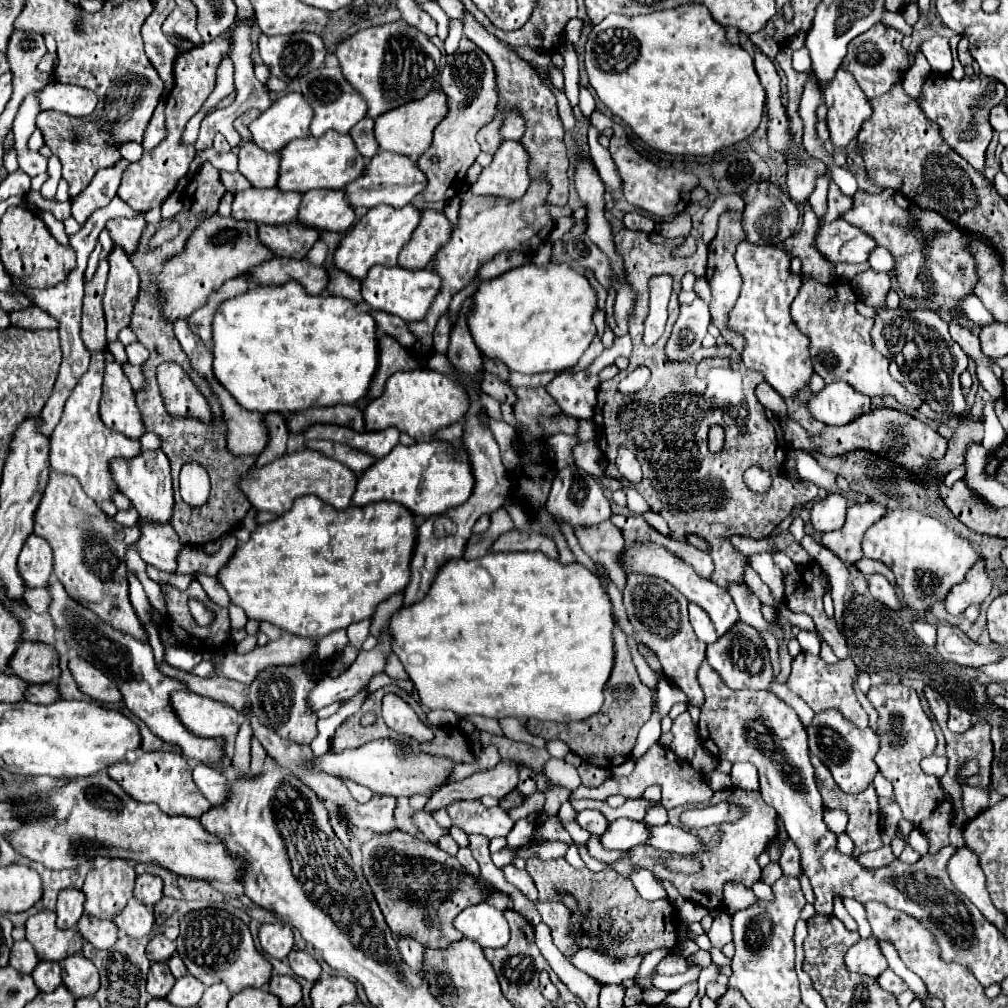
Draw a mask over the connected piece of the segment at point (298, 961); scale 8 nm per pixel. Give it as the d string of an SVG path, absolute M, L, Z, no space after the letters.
M292 951L292 953L288 955L288 963L290 963L292 971L294 971L298 977L304 977L304 979L308 979L308 981L312 981L312 983L314 983L314 981L320 977L320 973L322 973L320 963L318 963L312 955L308 955L308 953L304 953L304 951Z

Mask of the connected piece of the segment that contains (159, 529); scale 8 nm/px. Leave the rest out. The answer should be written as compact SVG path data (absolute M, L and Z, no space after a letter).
M140 519L142 537L136 543L144 563L158 567L166 573L176 573L176 559L182 551L178 543L178 533L170 525L154 525L146 519Z

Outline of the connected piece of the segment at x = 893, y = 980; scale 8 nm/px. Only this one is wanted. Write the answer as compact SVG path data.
M886 969L886 971L878 977L878 983L880 983L888 993L894 993L894 995L900 995L902 991L908 989L908 985L904 983L904 979L898 977L892 969Z

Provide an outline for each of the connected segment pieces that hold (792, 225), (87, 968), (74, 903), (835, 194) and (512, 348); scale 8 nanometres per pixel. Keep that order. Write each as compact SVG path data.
M754 183L750 191L744 193L744 201L746 201L746 209L744 209L746 241L754 245L780 245L786 237L794 235L800 213L794 201L778 187L774 187L772 183Z
M82 953L66 957L64 959L64 985L76 999L92 997L100 987L98 971L92 965L92 961L86 959Z
M62 889L56 903L58 929L70 929L84 915L84 895L78 889Z
M830 183L830 191L828 191L828 213L826 213L824 221L822 221L822 225L824 225L824 223L832 223L834 219L838 219L844 211L848 211L848 209L852 207L852 203L854 203L852 197L844 195L844 193L838 189L838 185Z
M550 261L542 267L538 267L536 263L526 263L522 267L498 275L498 279L480 285L478 293L474 295L474 307L468 317L468 327L478 349L492 359L504 361L512 371L520 373L562 371L578 363L584 351L594 341L596 325L592 323L592 315L596 309L598 295L586 275L574 271L566 263Z

